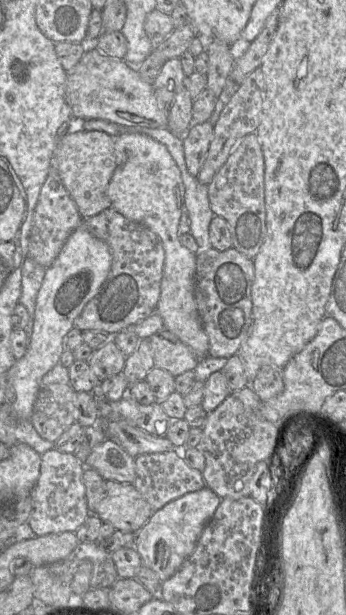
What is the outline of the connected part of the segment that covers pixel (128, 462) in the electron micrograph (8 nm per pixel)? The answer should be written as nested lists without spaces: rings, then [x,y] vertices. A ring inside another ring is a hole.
[[[108,438],[92,449],[84,466],[96,470],[106,481],[132,484],[136,477],[135,457]]]

